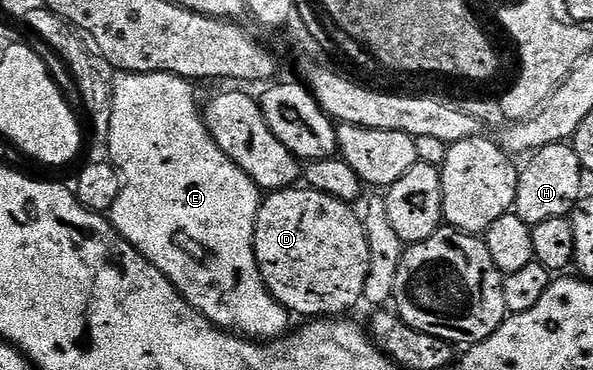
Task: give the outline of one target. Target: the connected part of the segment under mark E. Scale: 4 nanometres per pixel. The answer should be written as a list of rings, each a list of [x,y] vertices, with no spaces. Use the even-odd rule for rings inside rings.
[[[121,73],[112,83],[112,115],[110,116],[110,161],[120,171],[122,185],[118,200],[110,211],[112,226],[132,245],[137,252],[143,254],[148,261],[153,262],[167,276],[180,295],[193,306],[195,310],[206,315],[215,326],[253,340],[271,340],[279,338],[289,329],[289,311],[271,294],[260,275],[260,266],[256,262],[256,217],[260,211],[262,191],[238,169],[218,148],[212,139],[208,123],[202,117],[202,110],[196,107],[196,94],[192,91],[193,83],[180,78],[176,74],[129,74]]]

